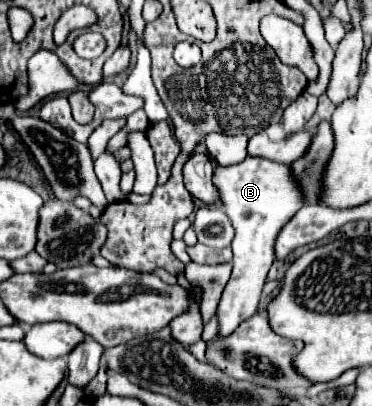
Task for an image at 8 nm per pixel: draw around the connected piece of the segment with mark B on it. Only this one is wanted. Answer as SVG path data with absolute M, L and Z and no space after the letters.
M247 156L235 166L219 166L213 172L213 184L217 186L223 210L231 218L235 228L235 238L231 244L233 274L217 306L219 334L229 336L243 320L257 312L265 276L275 260L273 242L277 238L277 232L285 226L285 220L289 220L303 206L303 200L289 166L265 158Z

